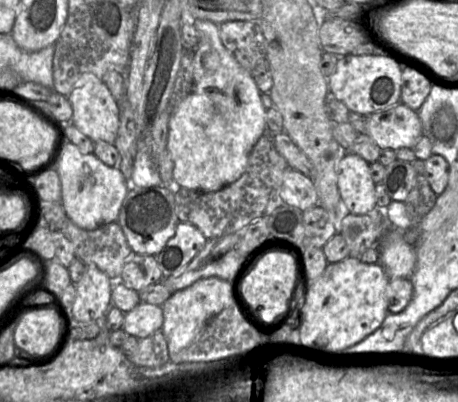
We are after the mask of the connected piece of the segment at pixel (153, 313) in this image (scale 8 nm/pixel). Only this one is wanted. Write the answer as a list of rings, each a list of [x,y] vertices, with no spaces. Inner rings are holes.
[[[140,302],[133,310],[125,313],[121,329],[131,336],[142,339],[161,330],[163,321],[162,306]]]

